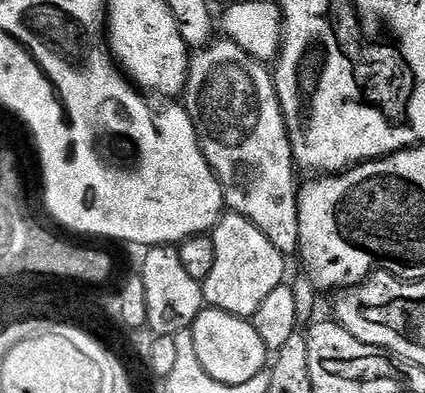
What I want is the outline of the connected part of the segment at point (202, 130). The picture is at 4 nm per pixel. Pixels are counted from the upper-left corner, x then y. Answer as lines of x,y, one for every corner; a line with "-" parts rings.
227,38
213,39
212,43
206,48
201,48
191,57
188,66
188,83
186,91
182,96
182,103
188,110
196,133
200,136
200,149
204,151
204,157
208,159
208,164
212,167
212,173
220,179
220,189
224,192
225,205
231,211
237,212
239,216
244,216
250,222
254,222
261,228
272,241
280,247
280,251
285,254
296,254
300,250
300,223
298,222
298,183
296,184
296,172
292,159
292,144
288,140
288,128
284,125
284,112
280,109
280,99
276,93
276,81
269,65
262,60
255,60
242,46
238,46

